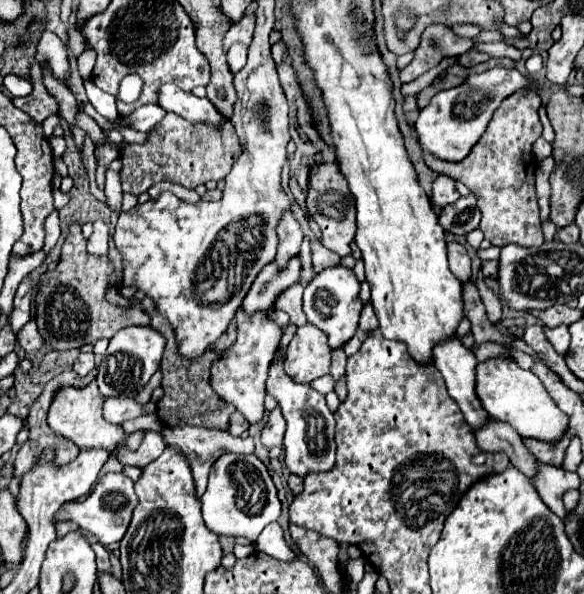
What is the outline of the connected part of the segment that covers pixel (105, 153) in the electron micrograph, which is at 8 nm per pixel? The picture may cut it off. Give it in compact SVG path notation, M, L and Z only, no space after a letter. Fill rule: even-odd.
M106 145L106 147L96 147L96 159L98 159L98 165L108 167L108 165L110 165L116 157L118 157L118 151L116 151L112 145Z

